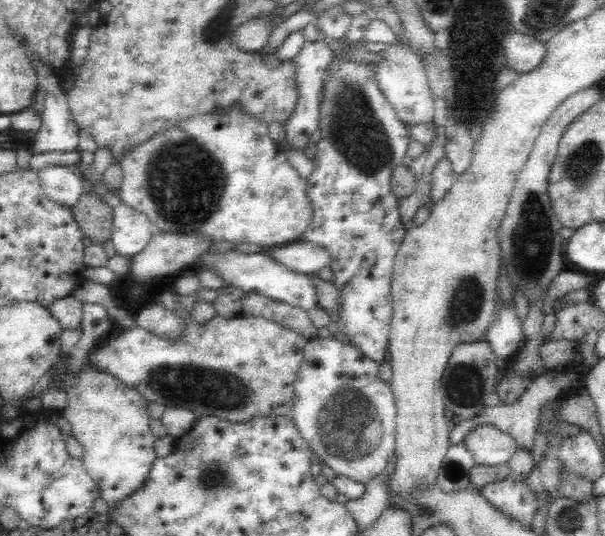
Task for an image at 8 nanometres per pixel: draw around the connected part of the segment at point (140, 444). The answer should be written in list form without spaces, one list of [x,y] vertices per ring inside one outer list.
[[[85,365],[79,374],[76,385],[67,389],[67,404],[62,414],[70,422],[71,433],[83,447],[81,460],[100,490],[99,497],[106,501],[109,509],[114,509],[122,499],[142,487],[157,458],[154,451],[154,441],[157,437],[150,431],[148,422],[151,418],[148,411],[150,402],[140,392],[127,387],[126,383],[106,371],[98,371]]]

